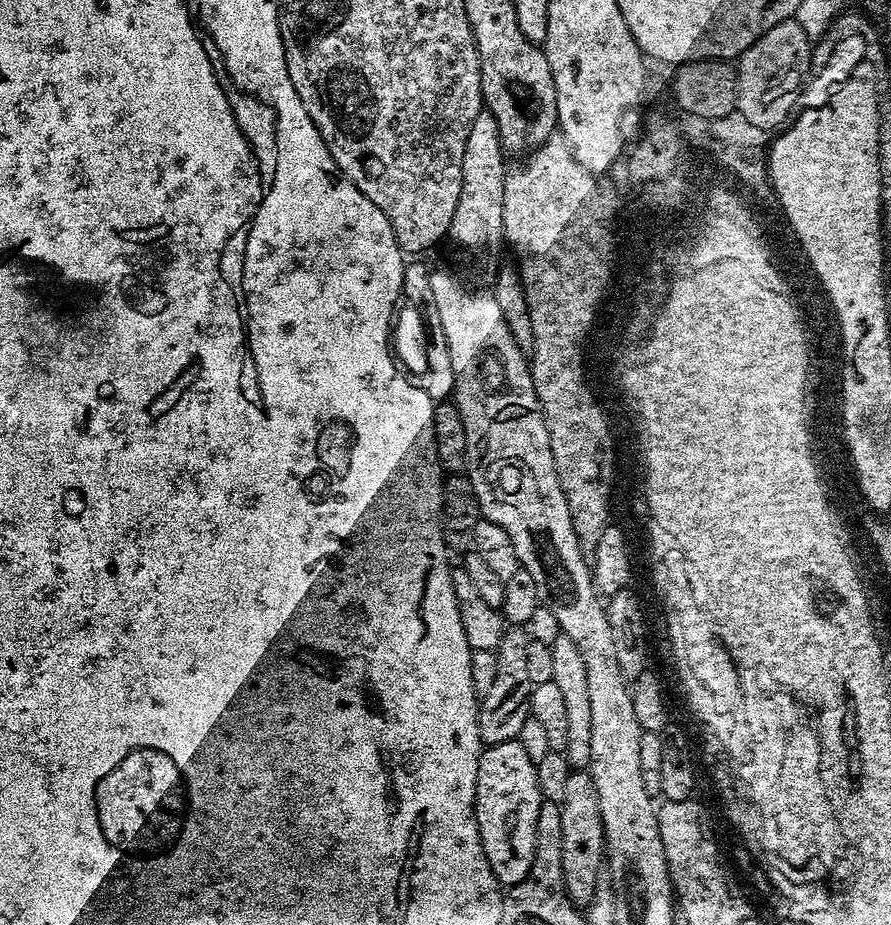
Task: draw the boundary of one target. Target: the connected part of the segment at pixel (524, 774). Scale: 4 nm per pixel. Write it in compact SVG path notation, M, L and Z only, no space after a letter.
M519 739L490 744L481 751L476 775L476 821L490 870L501 885L517 884L530 874L541 803L536 764L522 750Z

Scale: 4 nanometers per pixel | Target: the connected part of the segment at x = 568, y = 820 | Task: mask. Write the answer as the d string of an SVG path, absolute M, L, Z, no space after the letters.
M573 770L566 778L566 791L559 800L562 818L562 878L566 894L577 906L586 906L594 898L598 878L606 864L604 827L598 810L592 774L587 770Z

